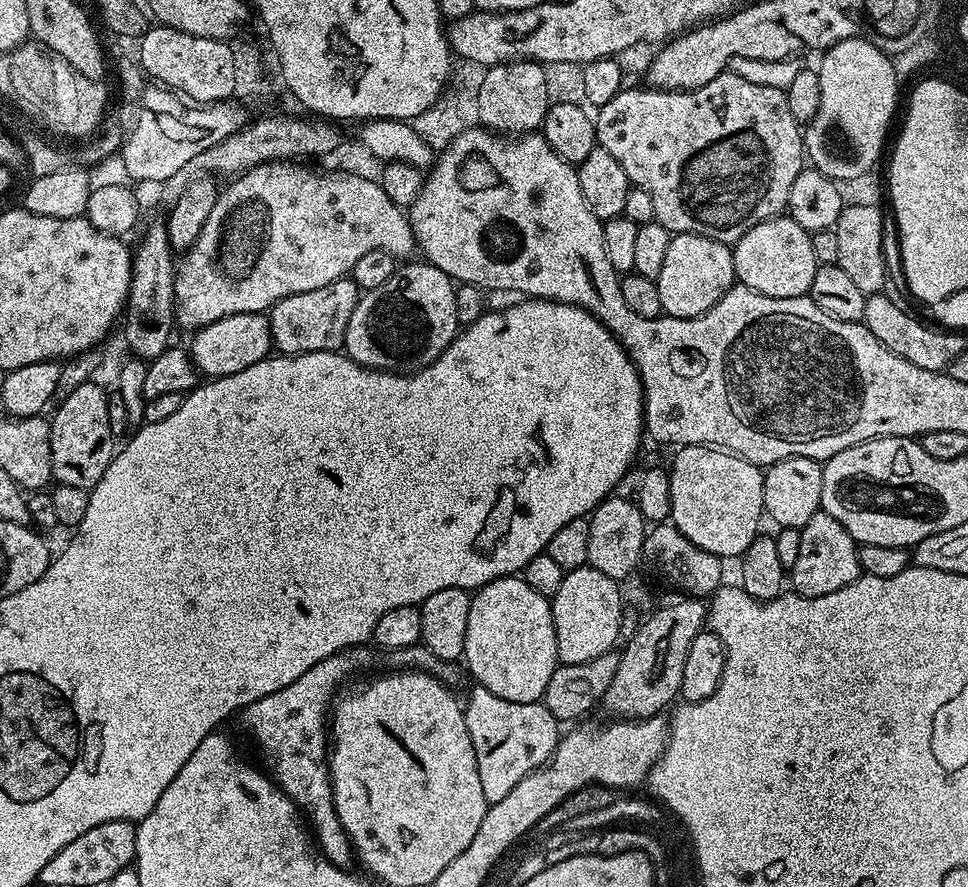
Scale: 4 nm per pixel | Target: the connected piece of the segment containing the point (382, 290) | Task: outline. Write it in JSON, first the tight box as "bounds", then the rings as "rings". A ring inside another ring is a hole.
{"bounds":[343,262,460,374],"rings":[[[427,262],[397,267],[393,276],[386,278],[382,286],[369,288],[361,295],[354,314],[350,314],[350,326],[346,326],[343,351],[351,360],[364,368],[377,368],[379,372],[411,374],[430,366],[452,345],[460,319],[454,310],[456,284],[438,266]]]}

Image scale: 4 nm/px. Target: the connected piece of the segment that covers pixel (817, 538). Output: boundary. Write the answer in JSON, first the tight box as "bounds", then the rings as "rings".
{"bounds":[790,510,862,598],"rings":[[[823,510],[816,512],[800,529],[802,538],[798,550],[798,562],[790,570],[790,588],[797,596],[818,598],[822,594],[834,594],[834,590],[842,590],[842,586],[850,586],[862,575],[858,545],[850,534],[830,514]]]}

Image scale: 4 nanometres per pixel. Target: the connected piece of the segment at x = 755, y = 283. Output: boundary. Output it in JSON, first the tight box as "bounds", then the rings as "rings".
{"bounds":[732,214,818,298],"rings":[[[787,214],[775,216],[746,230],[732,248],[732,257],[737,281],[770,298],[808,296],[818,267],[811,235]]]}

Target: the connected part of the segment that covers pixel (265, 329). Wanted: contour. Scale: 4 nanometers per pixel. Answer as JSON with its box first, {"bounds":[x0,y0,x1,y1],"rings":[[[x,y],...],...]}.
{"bounds":[190,312,274,378],"rings":[[[262,312],[218,318],[218,322],[210,322],[210,326],[195,329],[193,336],[196,337],[190,343],[192,362],[197,373],[204,375],[205,372],[208,378],[238,374],[238,370],[246,370],[246,366],[254,366],[254,362],[267,360],[274,352],[270,322]]]}

